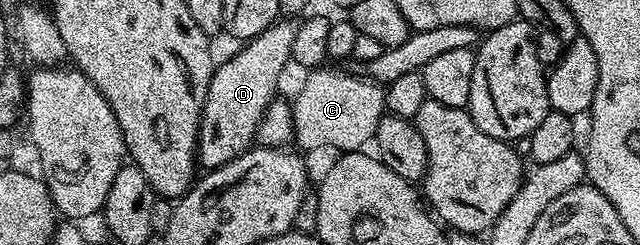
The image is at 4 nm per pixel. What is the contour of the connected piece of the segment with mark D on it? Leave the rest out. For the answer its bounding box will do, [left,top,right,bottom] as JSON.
[196,20,296,171]

